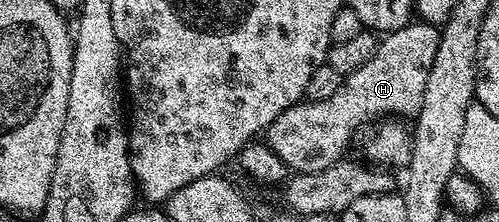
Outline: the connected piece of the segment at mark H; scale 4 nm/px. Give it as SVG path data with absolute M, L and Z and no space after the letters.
M419 19L413 20L398 31L383 34L379 38L374 55L366 59L366 63L362 63L358 71L347 74L341 80L338 91L330 95L330 99L305 99L299 105L292 105L286 111L282 111L282 115L278 115L274 123L270 123L266 131L266 143L292 173L313 173L338 163L347 154L344 152L347 151L348 144L355 139L359 129L367 130L381 119L415 118L422 107L422 95L426 95L426 79L430 79L430 67L434 63L434 55L438 55L439 42L440 29Z

